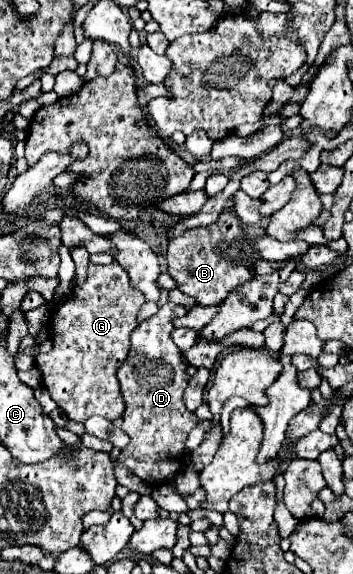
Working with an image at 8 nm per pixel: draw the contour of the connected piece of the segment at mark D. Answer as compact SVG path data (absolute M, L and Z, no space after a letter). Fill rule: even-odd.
M169 301L159 307L151 319L143 321L131 333L129 357L117 371L121 395L127 405L121 429L131 437L129 445L121 449L119 461L151 487L161 485L165 479L181 471L185 463L185 439L197 425L197 417L187 411L183 403L183 391L189 381L187 363L183 363L183 355L171 339L173 317L181 317L185 313L185 307Z

